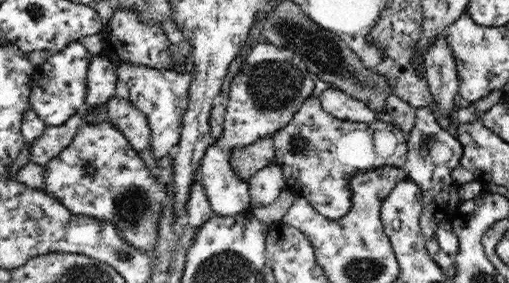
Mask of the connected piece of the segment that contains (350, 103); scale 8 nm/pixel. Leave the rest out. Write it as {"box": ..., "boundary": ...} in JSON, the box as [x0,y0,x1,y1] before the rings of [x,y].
{"box":[320,88,379,122],"boundary":[[[329,88],[320,95],[322,107],[328,113],[341,120],[354,122],[372,122],[379,116],[366,103],[354,99],[336,88]]]}

